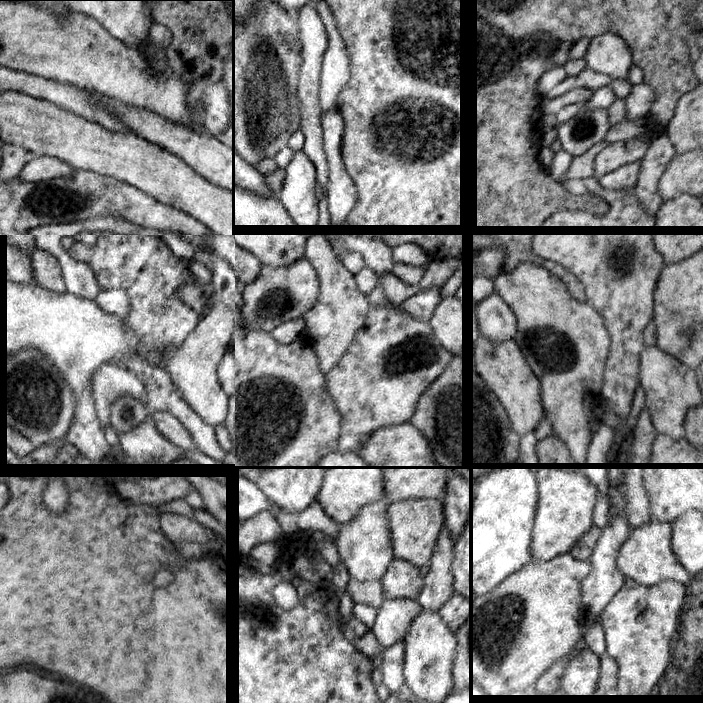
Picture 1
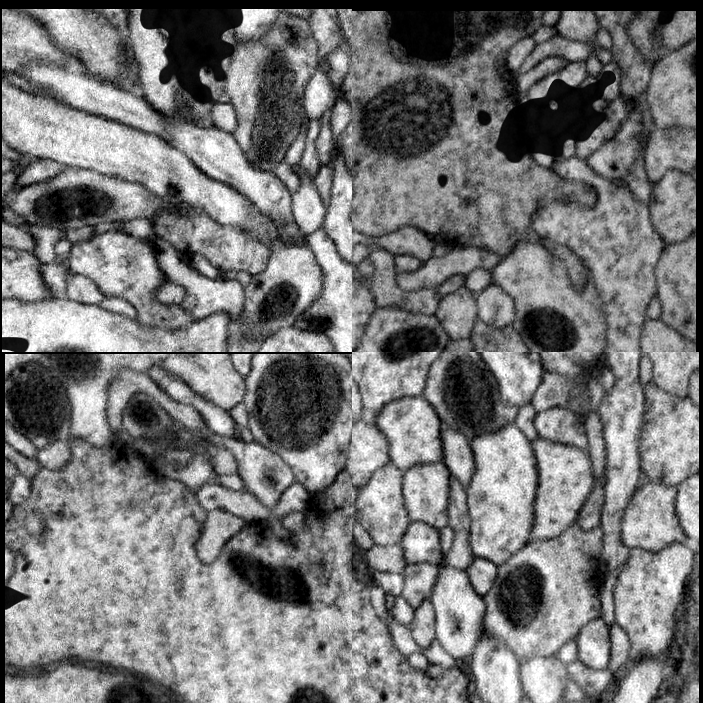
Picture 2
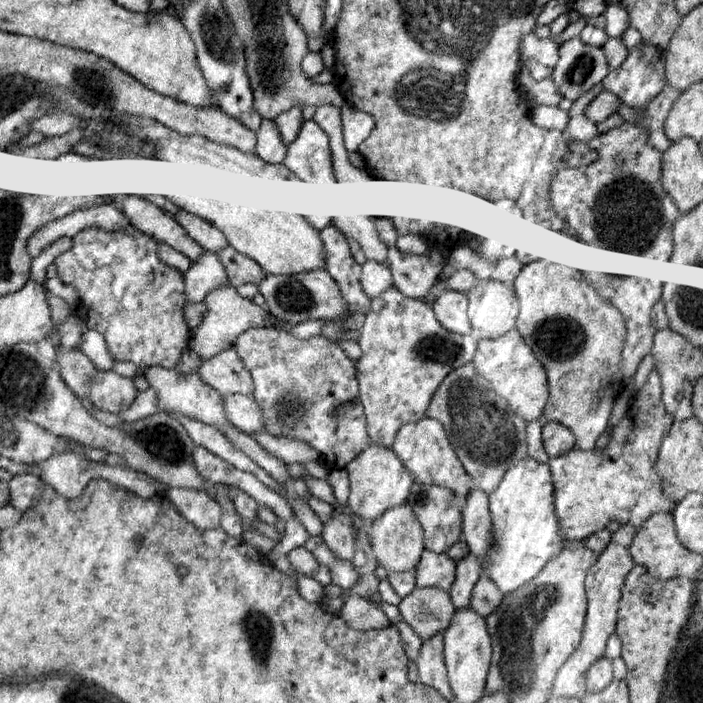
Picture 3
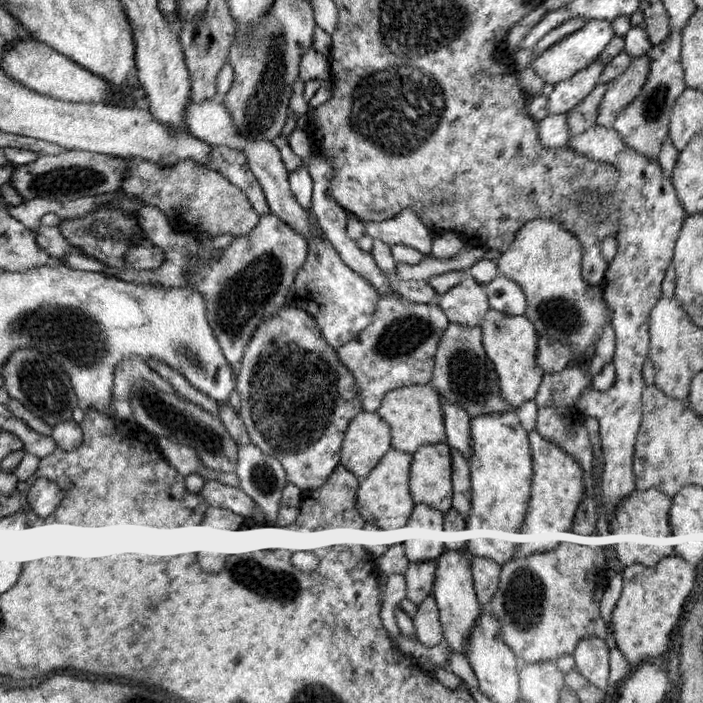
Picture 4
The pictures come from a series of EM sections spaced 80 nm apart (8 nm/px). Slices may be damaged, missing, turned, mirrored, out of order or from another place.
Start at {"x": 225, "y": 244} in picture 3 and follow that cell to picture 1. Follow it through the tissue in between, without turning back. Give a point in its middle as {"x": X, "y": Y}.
{"x": 17, "y": 206}

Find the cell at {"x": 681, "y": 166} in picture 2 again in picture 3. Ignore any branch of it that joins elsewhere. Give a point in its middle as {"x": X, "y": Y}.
{"x": 696, "y": 112}

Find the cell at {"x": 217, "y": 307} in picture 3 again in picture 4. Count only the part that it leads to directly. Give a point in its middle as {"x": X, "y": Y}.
{"x": 81, "y": 320}

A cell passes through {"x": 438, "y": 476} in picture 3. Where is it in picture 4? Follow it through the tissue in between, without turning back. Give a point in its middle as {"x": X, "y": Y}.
{"x": 416, "y": 415}

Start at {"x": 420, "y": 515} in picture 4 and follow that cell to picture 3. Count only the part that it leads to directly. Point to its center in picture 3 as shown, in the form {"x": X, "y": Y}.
{"x": 435, "y": 570}

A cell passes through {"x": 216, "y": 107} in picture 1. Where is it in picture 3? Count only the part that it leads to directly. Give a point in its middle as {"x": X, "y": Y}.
{"x": 220, "y": 51}

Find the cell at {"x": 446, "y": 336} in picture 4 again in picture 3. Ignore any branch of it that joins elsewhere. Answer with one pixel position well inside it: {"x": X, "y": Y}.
{"x": 488, "y": 438}

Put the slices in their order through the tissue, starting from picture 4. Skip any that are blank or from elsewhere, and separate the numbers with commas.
4, 2, 1, 3

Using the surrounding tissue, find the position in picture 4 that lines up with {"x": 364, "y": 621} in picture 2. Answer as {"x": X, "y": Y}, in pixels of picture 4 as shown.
{"x": 369, "y": 623}

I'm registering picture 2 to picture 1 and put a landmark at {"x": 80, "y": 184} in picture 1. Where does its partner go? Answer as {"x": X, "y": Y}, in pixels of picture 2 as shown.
{"x": 82, "y": 184}

